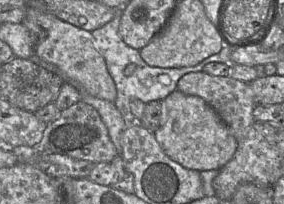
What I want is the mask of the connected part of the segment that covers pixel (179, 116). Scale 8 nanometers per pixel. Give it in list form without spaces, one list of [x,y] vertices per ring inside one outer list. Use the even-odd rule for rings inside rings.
[[[179,90],[163,100],[160,127],[154,135],[169,158],[187,169],[198,171],[221,169],[233,158],[238,146],[237,139],[209,104]]]

